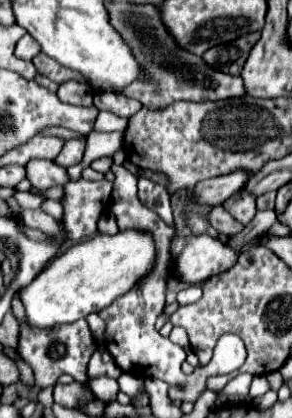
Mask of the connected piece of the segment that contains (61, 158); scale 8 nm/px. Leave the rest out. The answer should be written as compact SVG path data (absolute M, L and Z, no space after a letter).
M72 139L68 143L64 143L60 155L54 159L60 167L70 167L70 165L76 165L82 161L82 153L84 153L84 147L86 143L82 139Z

